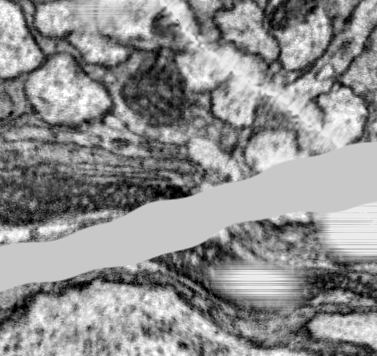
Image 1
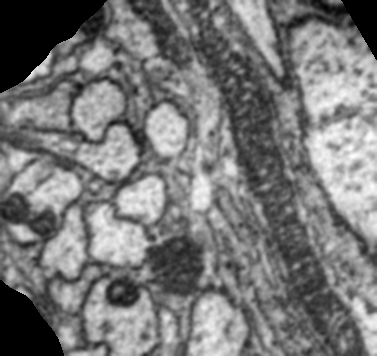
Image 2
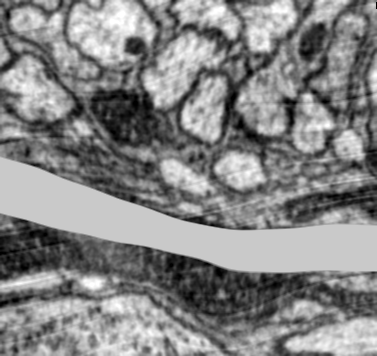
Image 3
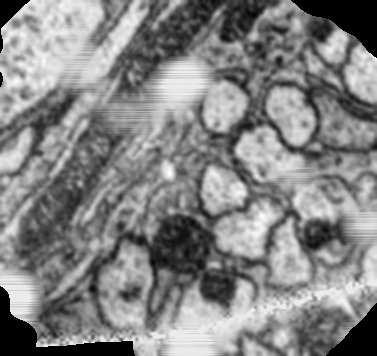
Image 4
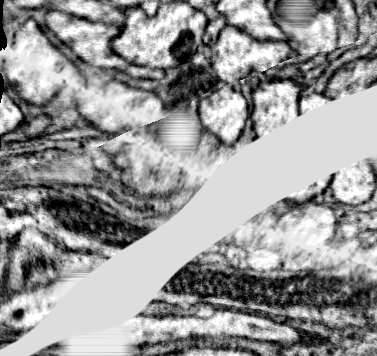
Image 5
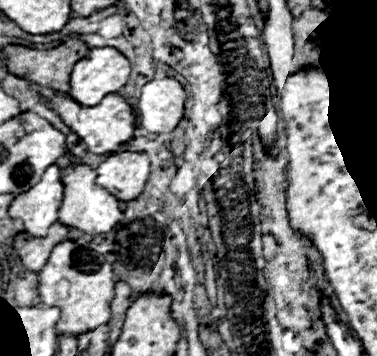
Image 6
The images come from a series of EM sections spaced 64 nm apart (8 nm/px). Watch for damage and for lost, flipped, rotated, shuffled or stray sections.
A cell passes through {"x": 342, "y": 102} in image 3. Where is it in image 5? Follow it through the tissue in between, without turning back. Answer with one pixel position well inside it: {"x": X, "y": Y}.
{"x": 349, "y": 84}

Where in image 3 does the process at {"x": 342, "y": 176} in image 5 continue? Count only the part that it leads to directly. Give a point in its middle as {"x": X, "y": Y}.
{"x": 312, "y": 123}

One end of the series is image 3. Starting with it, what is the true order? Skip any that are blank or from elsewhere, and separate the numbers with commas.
3, 1, 2, 6, 4, 5

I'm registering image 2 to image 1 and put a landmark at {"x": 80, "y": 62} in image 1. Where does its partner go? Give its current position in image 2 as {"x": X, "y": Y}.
{"x": 182, "y": 344}

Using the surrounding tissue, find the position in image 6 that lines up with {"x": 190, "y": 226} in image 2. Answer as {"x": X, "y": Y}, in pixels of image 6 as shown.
{"x": 164, "y": 207}

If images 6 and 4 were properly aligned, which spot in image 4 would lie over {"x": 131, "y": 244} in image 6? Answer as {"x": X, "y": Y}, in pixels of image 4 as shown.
{"x": 187, "y": 248}

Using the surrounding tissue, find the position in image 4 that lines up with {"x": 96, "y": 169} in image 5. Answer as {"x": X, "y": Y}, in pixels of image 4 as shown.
{"x": 99, "y": 233}

